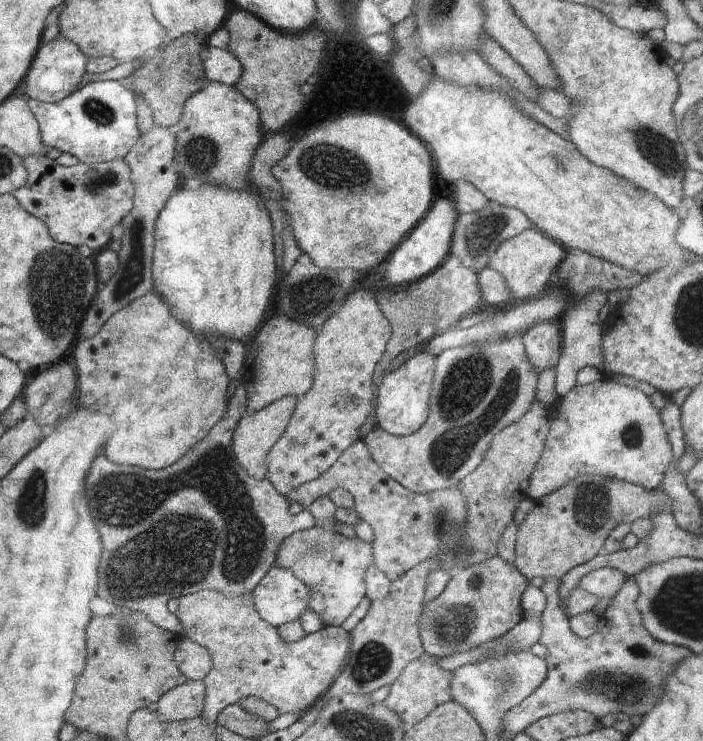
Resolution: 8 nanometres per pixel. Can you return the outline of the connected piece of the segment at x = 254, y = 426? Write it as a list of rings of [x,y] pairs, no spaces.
[[[284,396],[284,398],[276,400],[270,406],[262,408],[258,412],[245,414],[243,418],[240,418],[233,433],[233,455],[234,460],[252,478],[256,478],[256,480],[266,479],[266,472],[268,472],[266,456],[284,434],[297,402],[298,400],[295,397]]]

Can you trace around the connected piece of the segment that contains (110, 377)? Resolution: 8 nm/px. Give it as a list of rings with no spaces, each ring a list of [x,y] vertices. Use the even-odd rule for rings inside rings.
[[[147,293],[136,300],[132,300],[125,308],[122,308],[118,314],[110,316],[106,320],[106,324],[102,326],[102,330],[90,338],[84,340],[78,348],[76,348],[76,361],[75,369],[77,370],[77,396],[76,404],[80,404],[80,408],[84,410],[96,410],[96,406],[100,404],[112,404],[112,432],[104,444],[104,454],[112,460],[118,462],[119,465],[132,465],[140,466],[140,468],[154,468],[160,470],[174,464],[179,458],[182,458],[199,440],[202,440],[210,429],[226,414],[229,378],[226,376],[224,366],[220,362],[220,358],[214,352],[214,360],[212,360],[212,348],[205,338],[200,338],[196,334],[192,334],[188,328],[184,328],[184,324],[180,324],[172,314],[170,308],[164,304],[154,293]],[[166,372],[168,372],[168,404],[166,404]]]

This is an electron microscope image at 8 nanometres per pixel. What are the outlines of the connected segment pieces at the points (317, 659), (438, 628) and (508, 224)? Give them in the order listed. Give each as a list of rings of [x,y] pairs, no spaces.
[[[198,591],[178,600],[177,618],[184,629],[184,636],[197,642],[208,650],[213,662],[209,673],[203,678],[205,697],[200,718],[208,725],[216,722],[218,715],[226,706],[254,697],[272,704],[280,715],[298,712],[303,714],[314,706],[334,684],[336,676],[348,660],[350,634],[341,626],[324,625],[321,630],[308,634],[297,642],[286,643],[277,628],[260,618],[253,595],[226,597],[216,591]]]
[[[499,555],[466,568],[454,568],[444,591],[433,600],[424,602],[425,607],[418,618],[418,632],[425,653],[433,658],[443,658],[474,650],[486,642],[501,638],[522,620],[522,594],[528,586],[528,580],[512,563],[506,562]]]
[[[489,201],[484,208],[476,212],[458,213],[449,254],[459,258],[465,269],[478,274],[484,268],[489,267],[502,242],[531,227],[533,225],[530,220],[521,211]]]

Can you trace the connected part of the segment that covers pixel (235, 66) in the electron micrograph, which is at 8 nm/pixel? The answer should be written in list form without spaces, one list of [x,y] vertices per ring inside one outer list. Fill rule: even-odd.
[[[205,47],[202,66],[207,80],[235,86],[242,77],[243,67],[228,50]]]

